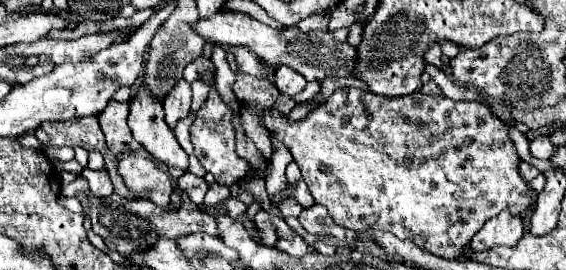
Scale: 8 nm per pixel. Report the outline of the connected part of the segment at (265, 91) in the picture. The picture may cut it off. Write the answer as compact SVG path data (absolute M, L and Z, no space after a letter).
M238 63L234 71L236 71L236 83L232 89L240 103L252 103L258 105L258 109L270 109L276 103L280 91L270 81L260 81L258 77L242 73L238 69Z

